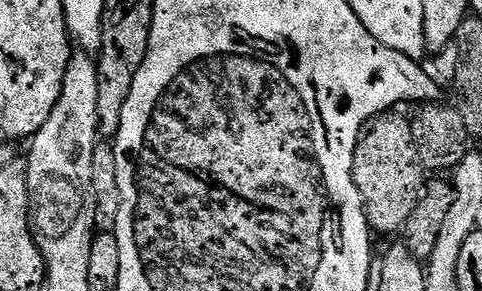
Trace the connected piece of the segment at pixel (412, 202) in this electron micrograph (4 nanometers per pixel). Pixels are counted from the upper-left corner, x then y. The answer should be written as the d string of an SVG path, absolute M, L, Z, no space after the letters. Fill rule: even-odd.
M391 109L374 116L362 128L354 154L354 180L356 189L360 189L362 208L366 211L366 219L370 222L371 232L390 235L401 232L408 217L412 217L412 209L416 209L418 196L424 186L424 168L420 161L420 153L416 149L416 141L412 137L412 125L407 116L401 115L401 110Z

